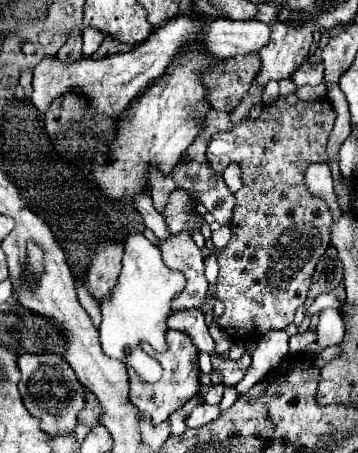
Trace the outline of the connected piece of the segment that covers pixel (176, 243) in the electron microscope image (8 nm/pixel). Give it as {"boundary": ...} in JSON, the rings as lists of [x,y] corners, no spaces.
{"boundary":[[[183,230],[181,234],[171,234],[167,240],[159,240],[159,250],[163,254],[163,262],[185,274],[187,284],[185,290],[173,300],[173,310],[185,310],[185,308],[199,308],[201,300],[207,294],[207,278],[205,278],[205,266],[203,266],[203,254],[195,246],[189,230]]]}

